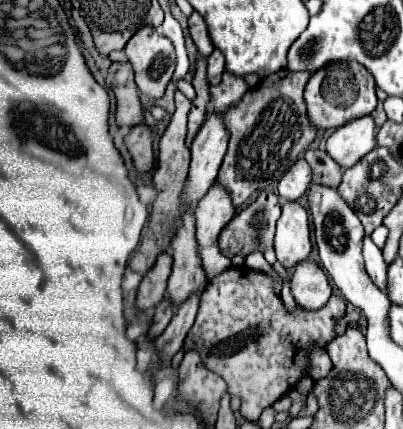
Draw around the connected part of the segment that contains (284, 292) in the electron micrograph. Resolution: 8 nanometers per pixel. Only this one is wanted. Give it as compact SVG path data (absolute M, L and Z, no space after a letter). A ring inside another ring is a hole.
M289 273L287 279L282 283L280 296L285 306L287 307L287 309L289 311L292 311L296 307L296 302L294 301L294 298L290 291L290 277L291 277L291 274Z

